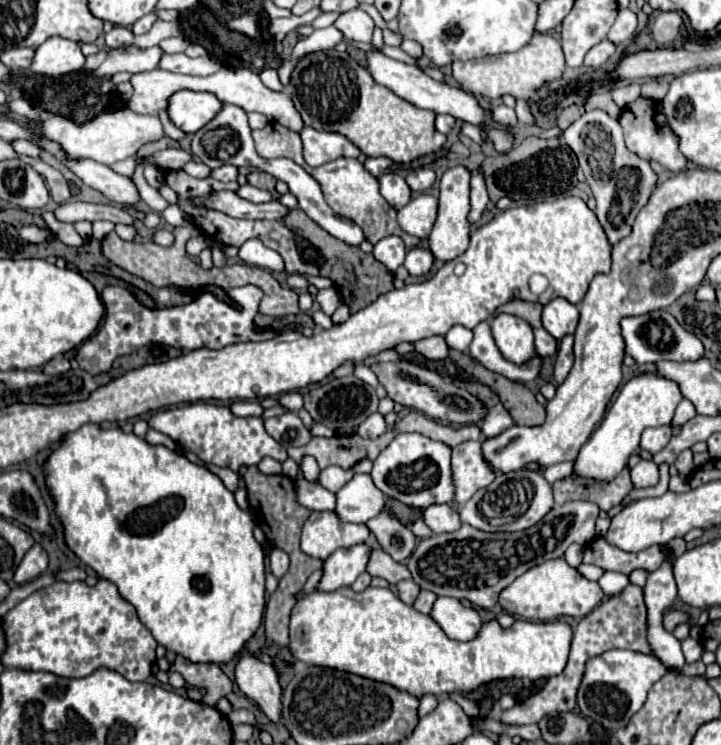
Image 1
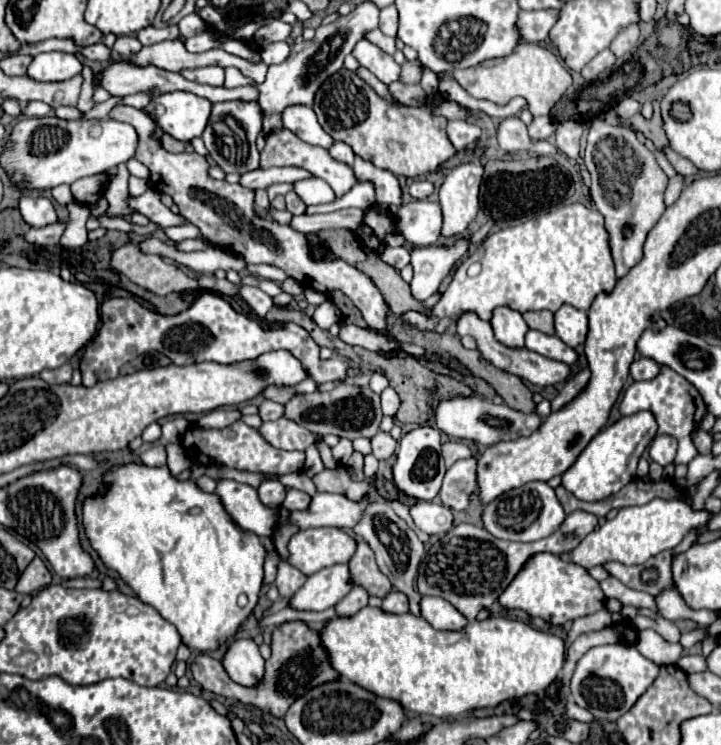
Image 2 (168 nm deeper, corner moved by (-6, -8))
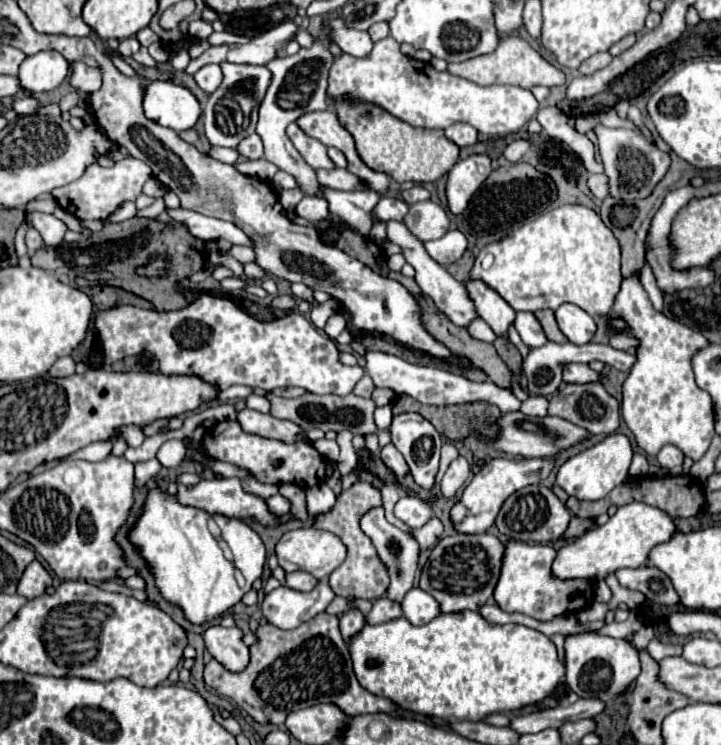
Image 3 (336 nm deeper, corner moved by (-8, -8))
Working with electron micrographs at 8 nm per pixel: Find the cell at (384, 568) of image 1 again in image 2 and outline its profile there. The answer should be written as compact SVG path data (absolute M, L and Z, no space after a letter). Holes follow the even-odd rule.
M358 538L356 552L348 562L348 568L350 568L350 582L354 586L364 588L370 596L384 598L388 592L392 592L390 580L378 570L370 546L366 546L366 542L362 542L360 538Z

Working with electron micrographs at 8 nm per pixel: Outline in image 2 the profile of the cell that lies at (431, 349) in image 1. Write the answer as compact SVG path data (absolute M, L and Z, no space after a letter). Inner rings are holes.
M338 322L338 326L340 326L338 338L346 344L356 344L356 346L362 346L362 348L368 348L368 350L374 350L374 352L400 350L400 346L394 340L386 340L382 334L374 334L366 328L352 326L352 324L346 324L346 322Z

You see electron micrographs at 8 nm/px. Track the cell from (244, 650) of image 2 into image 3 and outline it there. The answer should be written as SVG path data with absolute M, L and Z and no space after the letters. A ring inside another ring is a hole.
M210 626L204 632L204 644L208 652L232 672L246 670L250 662L250 648L242 640L240 628L224 628L224 626Z

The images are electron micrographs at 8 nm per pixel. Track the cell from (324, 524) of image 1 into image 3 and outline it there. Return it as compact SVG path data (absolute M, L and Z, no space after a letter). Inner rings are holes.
M298 528L292 532L286 532L278 544L276 544L276 556L278 564L286 572L304 570L316 578L328 578L346 558L346 546L340 542L340 538L328 530L316 530L316 528Z

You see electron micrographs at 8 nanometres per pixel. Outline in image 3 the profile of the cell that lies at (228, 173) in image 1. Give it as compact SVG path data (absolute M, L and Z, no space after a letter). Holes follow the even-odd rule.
M334 168L334 170L316 170L316 178L322 186L334 188L334 190L362 190L360 180L350 174L348 170Z

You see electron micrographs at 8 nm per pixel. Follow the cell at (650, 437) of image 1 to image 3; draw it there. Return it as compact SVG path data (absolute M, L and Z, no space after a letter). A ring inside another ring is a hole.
M668 444L668 446L662 446L662 450L658 452L658 462L660 466L668 468L670 474L682 474L682 460L684 460L684 454L680 450L676 450L676 446Z

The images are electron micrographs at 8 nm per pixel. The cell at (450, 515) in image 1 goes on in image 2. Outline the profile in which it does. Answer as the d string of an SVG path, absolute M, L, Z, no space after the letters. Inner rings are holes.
M418 500L410 506L410 516L426 534L446 534L452 528L452 512L440 502Z

